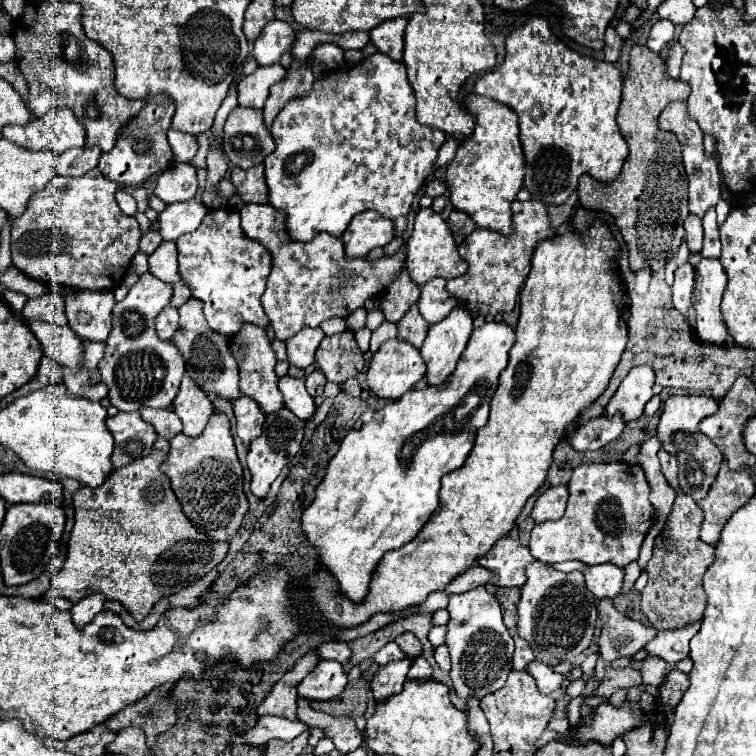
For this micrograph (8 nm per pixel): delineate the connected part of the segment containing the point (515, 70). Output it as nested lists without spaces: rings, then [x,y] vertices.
[[[536,16],[506,36],[506,56],[502,66],[482,74],[474,84],[474,92],[494,98],[518,114],[520,142],[526,158],[524,188],[532,194],[532,198],[538,198],[544,204],[564,204],[566,198],[578,188],[578,178],[582,174],[610,182],[618,176],[628,156],[626,138],[620,136],[620,128],[616,126],[616,116],[622,102],[620,62],[610,64],[606,60],[594,60],[578,54],[552,32],[546,18]]]

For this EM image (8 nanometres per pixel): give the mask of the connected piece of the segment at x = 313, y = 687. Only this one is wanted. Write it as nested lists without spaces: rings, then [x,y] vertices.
[[[320,660],[316,668],[298,684],[298,696],[308,702],[314,700],[332,700],[344,692],[348,676],[344,666],[334,660]]]

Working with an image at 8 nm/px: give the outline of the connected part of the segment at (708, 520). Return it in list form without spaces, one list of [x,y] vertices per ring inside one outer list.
[[[722,460],[720,472],[706,494],[706,500],[698,502],[704,512],[700,538],[706,544],[716,544],[720,538],[720,530],[724,528],[728,516],[746,504],[746,500],[754,494],[754,482],[750,478],[750,468],[730,470],[726,460]]]

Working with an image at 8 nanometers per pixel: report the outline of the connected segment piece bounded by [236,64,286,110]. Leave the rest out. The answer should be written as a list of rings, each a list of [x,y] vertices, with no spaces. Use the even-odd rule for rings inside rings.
[[[280,64],[272,66],[260,66],[256,72],[244,76],[236,90],[238,90],[238,106],[250,106],[250,108],[262,108],[270,88],[278,84],[278,80],[286,78],[286,70]]]

